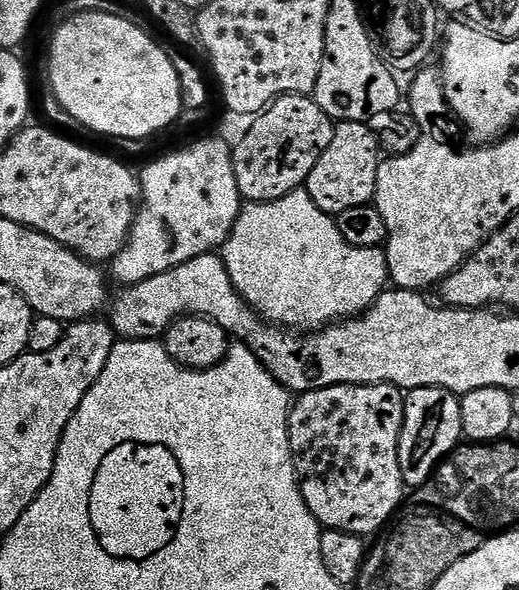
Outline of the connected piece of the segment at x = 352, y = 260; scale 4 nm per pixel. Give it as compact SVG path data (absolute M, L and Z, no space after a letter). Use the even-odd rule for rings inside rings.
M304 188L293 190L275 202L243 205L225 246L221 247L220 257L231 278L240 280L242 298L258 315L271 324L298 332L317 332L339 320L357 318L387 289L390 277L385 253L378 248L369 250L348 244L340 236L337 221L316 208L316 200Z

